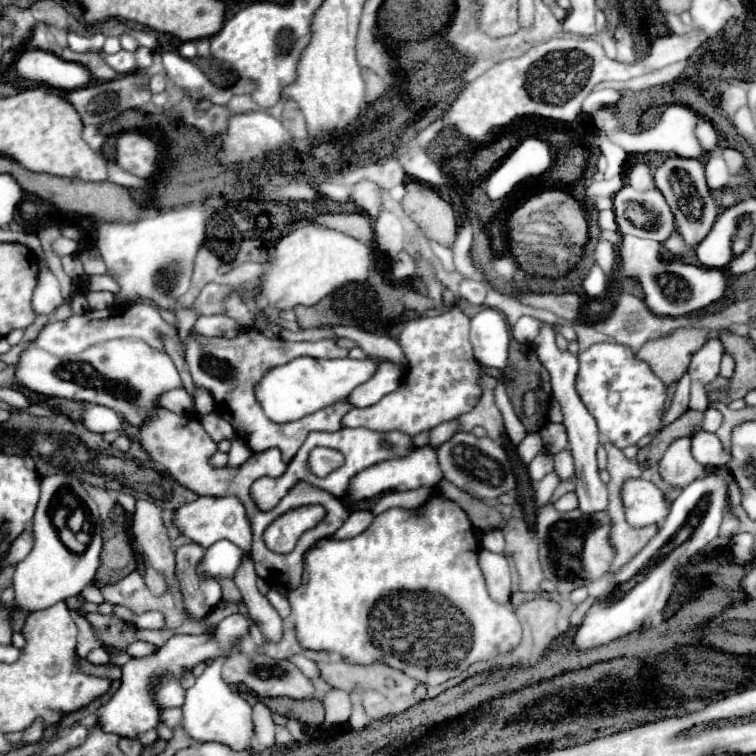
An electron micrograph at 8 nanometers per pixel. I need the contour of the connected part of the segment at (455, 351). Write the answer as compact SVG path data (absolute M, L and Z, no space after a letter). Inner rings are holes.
M453 306L443 316L411 320L405 324L399 344L407 356L408 369L397 390L367 408L352 408L343 416L343 426L361 426L375 432L403 432L417 436L443 422L455 420L479 402L481 370L467 338L467 316Z

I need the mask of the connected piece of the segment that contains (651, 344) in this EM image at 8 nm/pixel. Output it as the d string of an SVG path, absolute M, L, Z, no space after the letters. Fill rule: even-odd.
M677 330L671 336L647 340L637 352L637 358L649 364L653 374L659 376L665 386L671 386L673 382L679 382L687 372L691 356L695 350L699 350L699 346L703 346L705 340L707 334L703 330Z

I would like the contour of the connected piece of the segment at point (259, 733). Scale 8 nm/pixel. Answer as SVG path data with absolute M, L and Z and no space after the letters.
M257 702L253 706L253 722L255 722L255 742L263 748L271 748L275 744L275 722L273 722L273 712Z

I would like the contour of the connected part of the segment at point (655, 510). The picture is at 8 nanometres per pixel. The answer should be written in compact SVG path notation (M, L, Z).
M631 478L623 482L621 500L631 528L655 524L657 520L665 518L669 510L669 506L663 500L663 490L641 478Z

